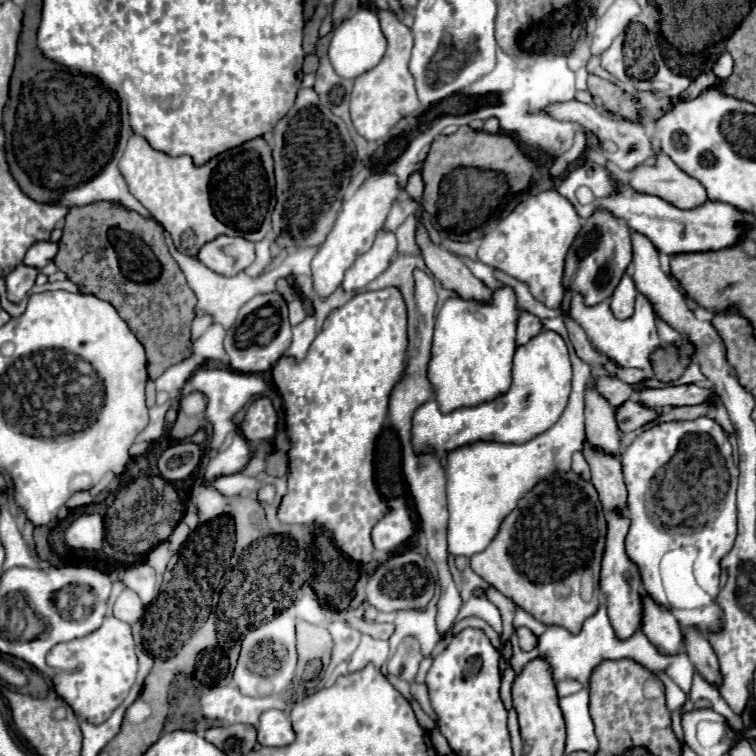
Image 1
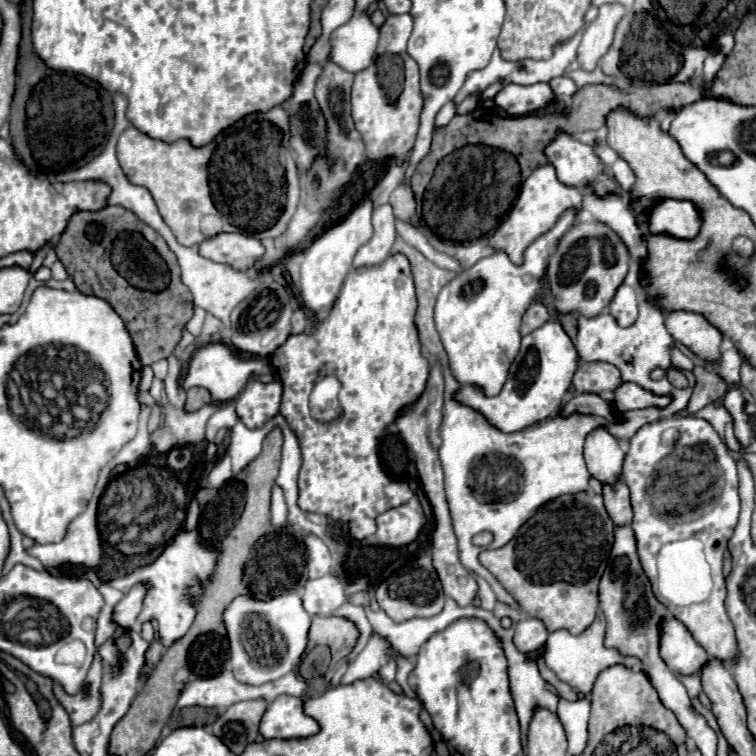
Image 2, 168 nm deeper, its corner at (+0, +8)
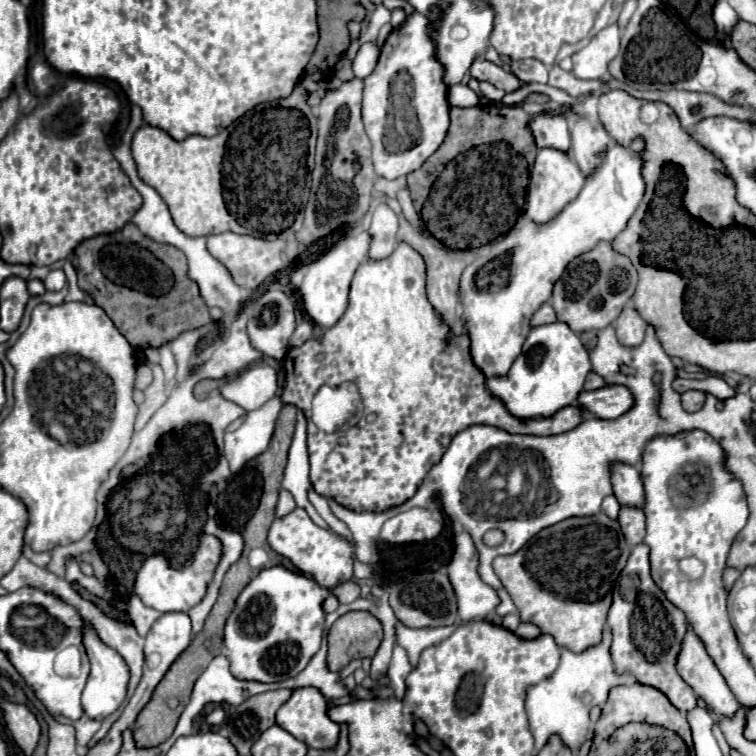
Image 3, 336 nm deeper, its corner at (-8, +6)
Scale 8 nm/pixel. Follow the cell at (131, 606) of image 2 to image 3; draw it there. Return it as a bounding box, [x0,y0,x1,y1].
[134,536,220,612]

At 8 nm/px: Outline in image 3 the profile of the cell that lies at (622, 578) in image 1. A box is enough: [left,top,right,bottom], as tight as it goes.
[608,544,696,712]

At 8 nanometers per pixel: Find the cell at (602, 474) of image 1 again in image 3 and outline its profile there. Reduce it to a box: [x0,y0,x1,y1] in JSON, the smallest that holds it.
[618,506,646,544]

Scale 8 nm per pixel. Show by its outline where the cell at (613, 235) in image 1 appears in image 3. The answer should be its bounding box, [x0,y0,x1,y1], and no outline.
[550,242,638,332]

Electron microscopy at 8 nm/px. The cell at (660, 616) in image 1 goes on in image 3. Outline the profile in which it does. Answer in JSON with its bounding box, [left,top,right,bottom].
[676,628,740,716]

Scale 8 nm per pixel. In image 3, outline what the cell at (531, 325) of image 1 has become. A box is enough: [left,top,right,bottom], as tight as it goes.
[532,304,556,326]

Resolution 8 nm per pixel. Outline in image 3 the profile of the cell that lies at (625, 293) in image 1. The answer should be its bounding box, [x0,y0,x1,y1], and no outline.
[614,302,646,346]

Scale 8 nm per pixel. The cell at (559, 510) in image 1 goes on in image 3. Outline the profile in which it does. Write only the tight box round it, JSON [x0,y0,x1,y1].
[494,512,632,652]

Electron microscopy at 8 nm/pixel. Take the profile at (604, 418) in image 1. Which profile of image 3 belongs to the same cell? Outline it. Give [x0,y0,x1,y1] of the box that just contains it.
[610,462,644,506]

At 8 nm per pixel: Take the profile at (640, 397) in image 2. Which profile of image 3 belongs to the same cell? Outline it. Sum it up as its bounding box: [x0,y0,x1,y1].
[580,386,634,418]

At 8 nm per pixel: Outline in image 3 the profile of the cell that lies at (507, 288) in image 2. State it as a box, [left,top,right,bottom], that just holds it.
[460,144,644,378]

